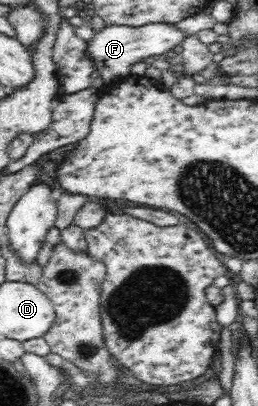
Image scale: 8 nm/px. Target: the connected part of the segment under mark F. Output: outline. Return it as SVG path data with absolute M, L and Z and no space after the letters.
M149 24L146 26L106 26L87 42L85 57L93 63L94 70L101 75L99 82L103 86L113 86L129 77L131 68L146 58L177 52L185 35L173 27L173 25Z

